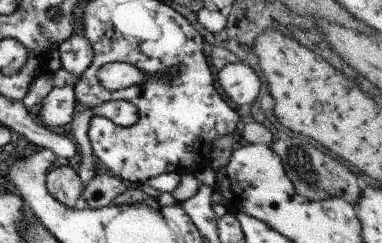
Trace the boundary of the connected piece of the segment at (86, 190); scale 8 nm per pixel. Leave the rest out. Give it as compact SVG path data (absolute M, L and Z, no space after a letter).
M98 172L83 186L82 196L88 209L99 209L110 205L129 186L129 181L122 180L110 172Z

